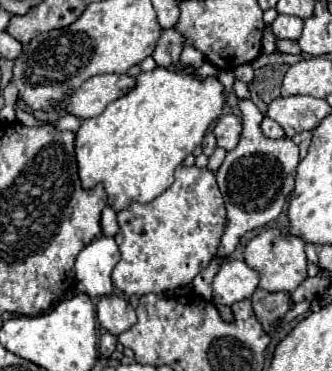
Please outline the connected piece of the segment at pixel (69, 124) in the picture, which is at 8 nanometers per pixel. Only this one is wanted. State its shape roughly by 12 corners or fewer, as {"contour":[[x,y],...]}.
{"contour":[[63,115],[53,123],[59,129],[77,133],[81,121],[73,115]]}

